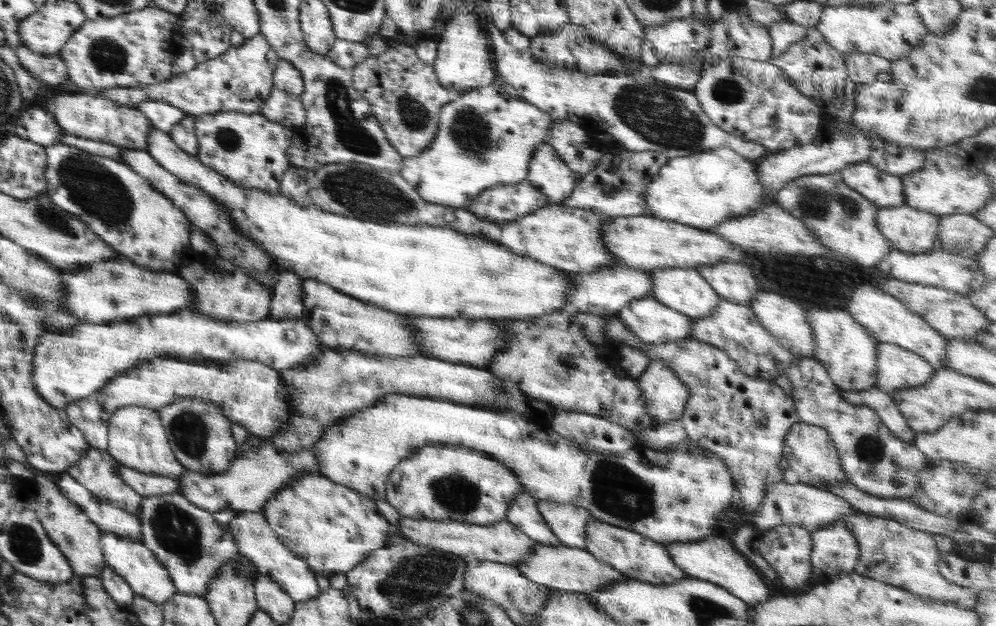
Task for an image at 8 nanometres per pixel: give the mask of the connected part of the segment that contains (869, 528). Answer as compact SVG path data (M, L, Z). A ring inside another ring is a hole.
M868 513L844 516L843 521L849 526L852 535L856 537L858 545L860 545L860 560L858 560L858 564L856 564L854 571L860 573L862 576L881 580L889 585L902 587L920 597L930 597L931 599L946 601L946 603L956 603L956 605L974 609L976 599L978 598L977 593L972 589L967 589L951 583L938 573L936 564L940 554L936 548L932 533L918 531L914 528L907 528L905 525L895 522L895 520L884 519L882 517L869 515Z

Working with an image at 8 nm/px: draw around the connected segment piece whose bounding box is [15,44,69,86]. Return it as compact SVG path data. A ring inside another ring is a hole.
M25 44L15 49L22 66L30 70L38 82L52 86L68 82L69 67L60 56L60 52L51 55L40 54Z

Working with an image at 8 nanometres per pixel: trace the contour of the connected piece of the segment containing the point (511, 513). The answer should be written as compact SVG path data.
M520 492L509 504L505 521L510 522L533 541L544 546L560 546L560 539L552 533L536 507L536 499L528 492Z

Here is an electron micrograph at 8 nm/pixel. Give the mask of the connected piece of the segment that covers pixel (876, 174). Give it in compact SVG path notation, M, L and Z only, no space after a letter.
M868 162L848 164L839 172L844 183L877 207L905 204L904 185L898 175L888 174Z

